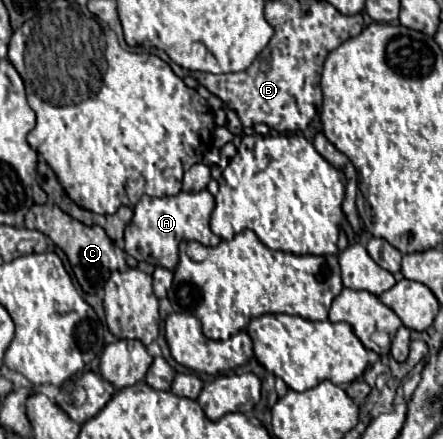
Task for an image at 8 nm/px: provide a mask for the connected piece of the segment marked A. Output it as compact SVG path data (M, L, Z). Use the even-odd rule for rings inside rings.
M203 189L199 193L179 193L173 197L147 197L143 195L133 209L133 219L125 229L125 253L137 261L151 263L155 267L165 267L169 271L177 269L177 245L185 239L203 241L203 245L219 245L219 237L209 229L209 217L215 207L213 195Z

